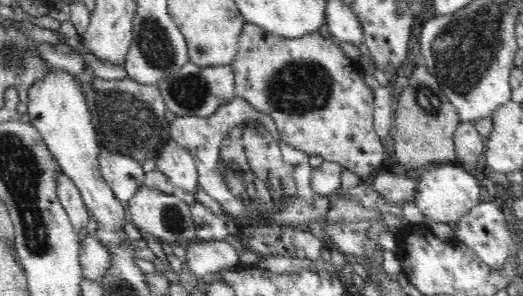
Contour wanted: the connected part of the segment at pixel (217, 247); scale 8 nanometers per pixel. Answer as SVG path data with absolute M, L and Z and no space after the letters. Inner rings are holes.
M225 240L201 241L186 249L188 267L199 278L206 278L222 268L239 265L237 252Z

